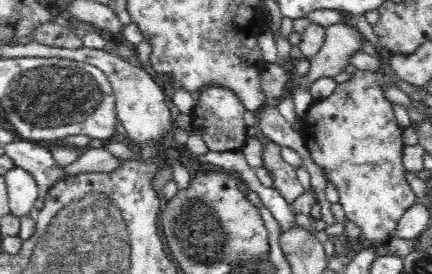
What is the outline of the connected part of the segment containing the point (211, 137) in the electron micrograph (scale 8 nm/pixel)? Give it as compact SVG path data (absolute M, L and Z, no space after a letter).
M210 86L195 96L196 104L192 108L191 118L193 129L201 132L201 138L209 152L240 151L248 140L247 128L243 120L246 111L241 99L230 89Z

